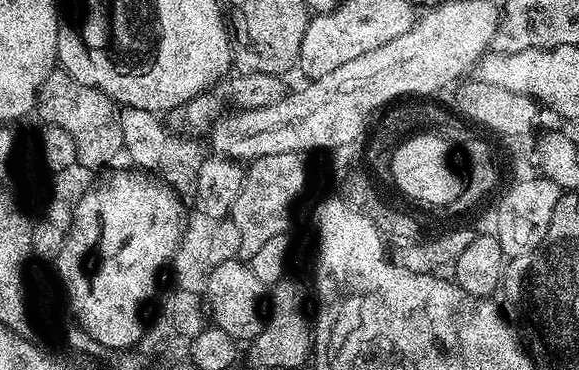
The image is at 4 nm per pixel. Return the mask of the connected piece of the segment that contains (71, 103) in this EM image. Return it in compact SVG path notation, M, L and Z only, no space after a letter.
M55 69L41 86L37 95L36 114L45 118L46 124L55 123L67 129L77 142L77 161L85 167L105 167L118 154L122 154L125 142L118 108L99 89L75 81L67 72Z

